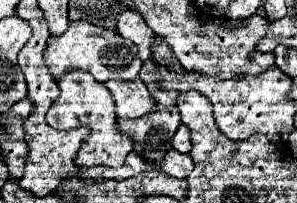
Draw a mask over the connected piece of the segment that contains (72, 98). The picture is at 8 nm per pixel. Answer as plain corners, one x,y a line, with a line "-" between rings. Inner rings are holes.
76,70
72,74
66,74
64,78
56,78
60,86
60,96
54,100
46,114
46,122
52,128
68,130
76,126
88,126
90,136
84,140
84,146
80,148
76,156
78,166
122,166
124,158
132,152
132,140
128,136
122,136
116,130
116,104
112,94
102,82
96,82
92,74
84,74
82,70

